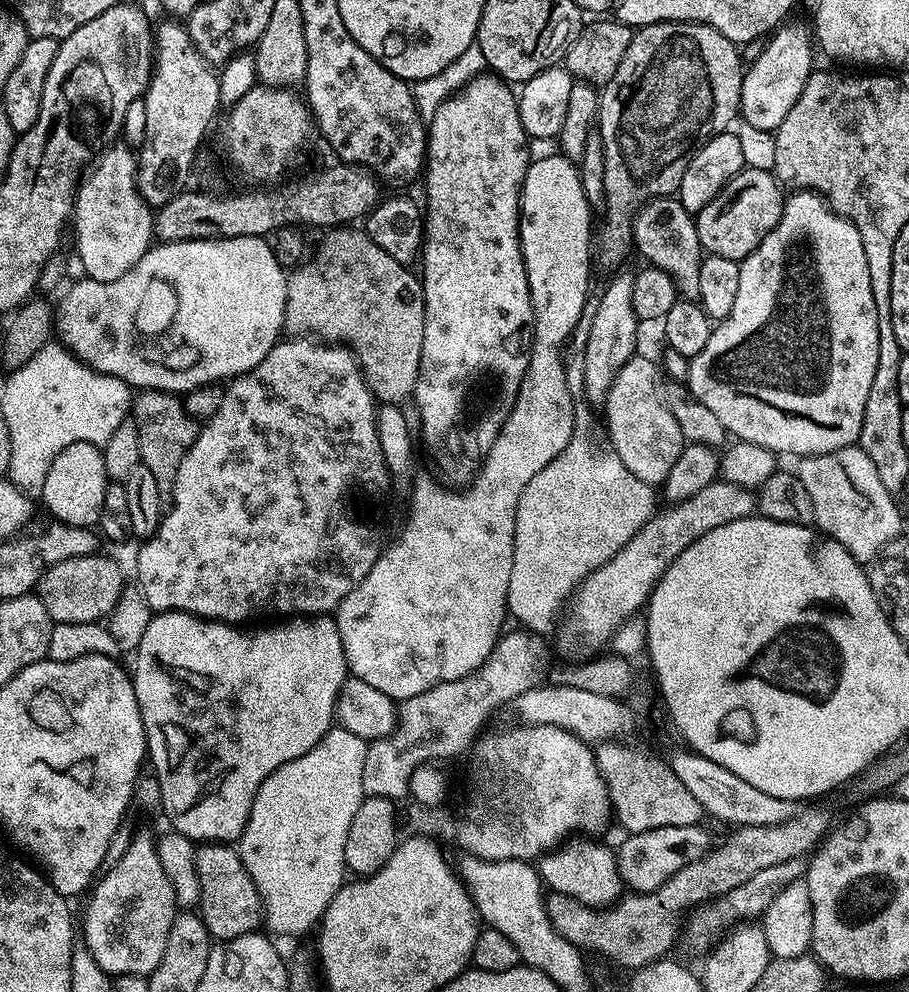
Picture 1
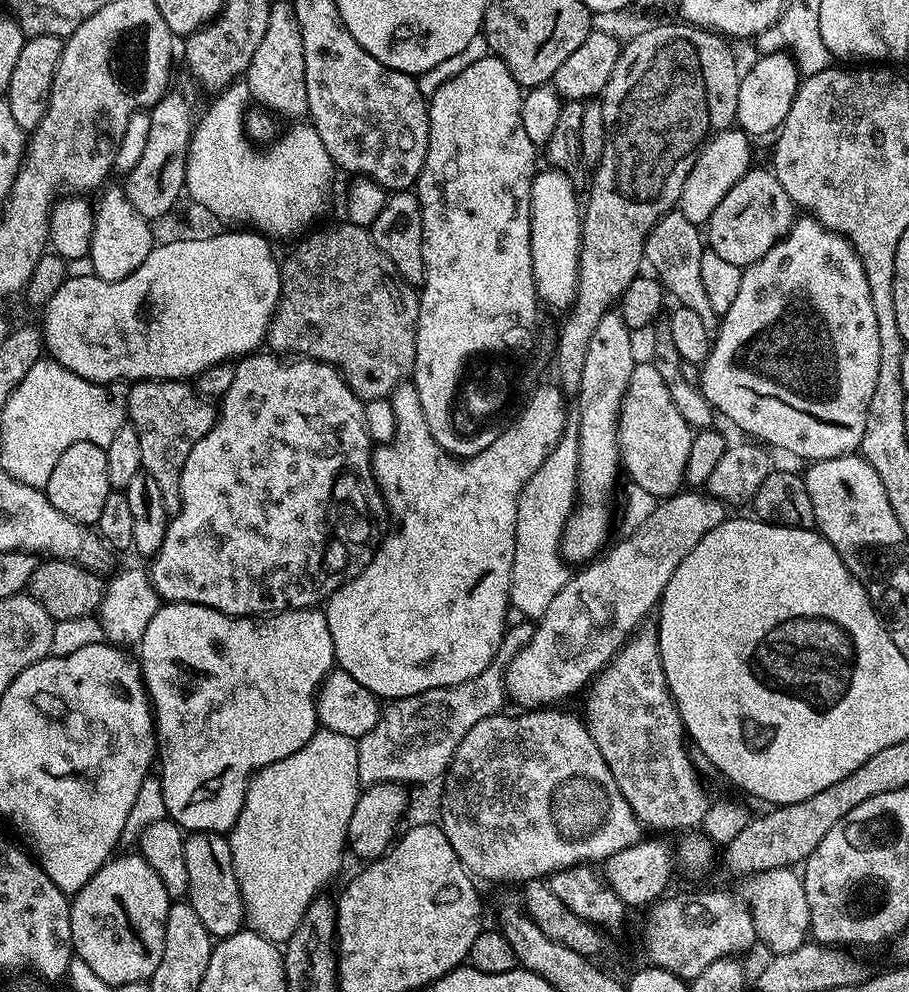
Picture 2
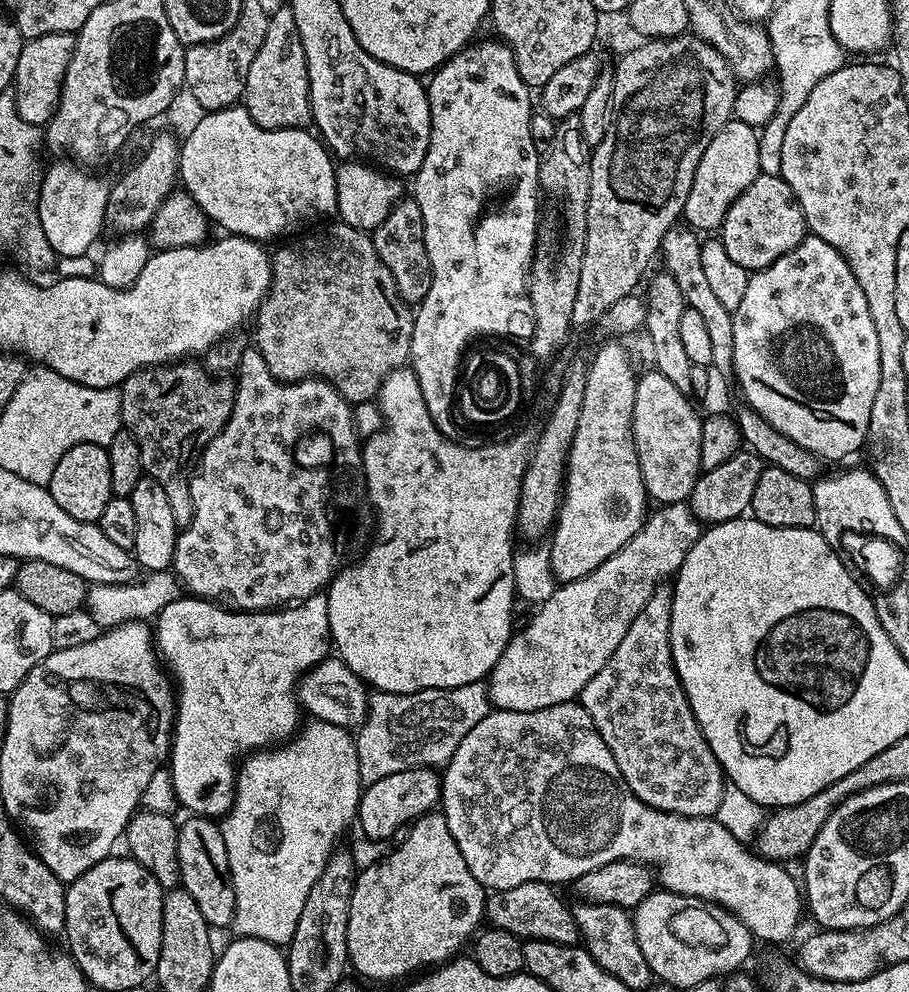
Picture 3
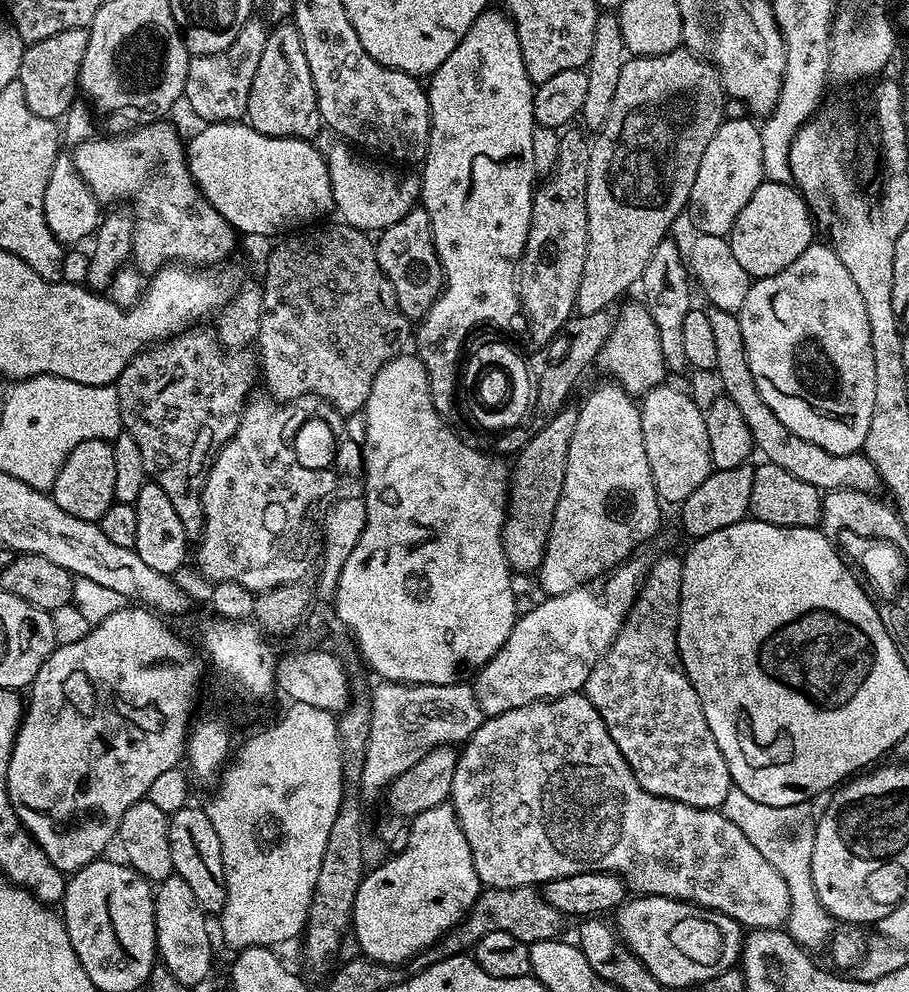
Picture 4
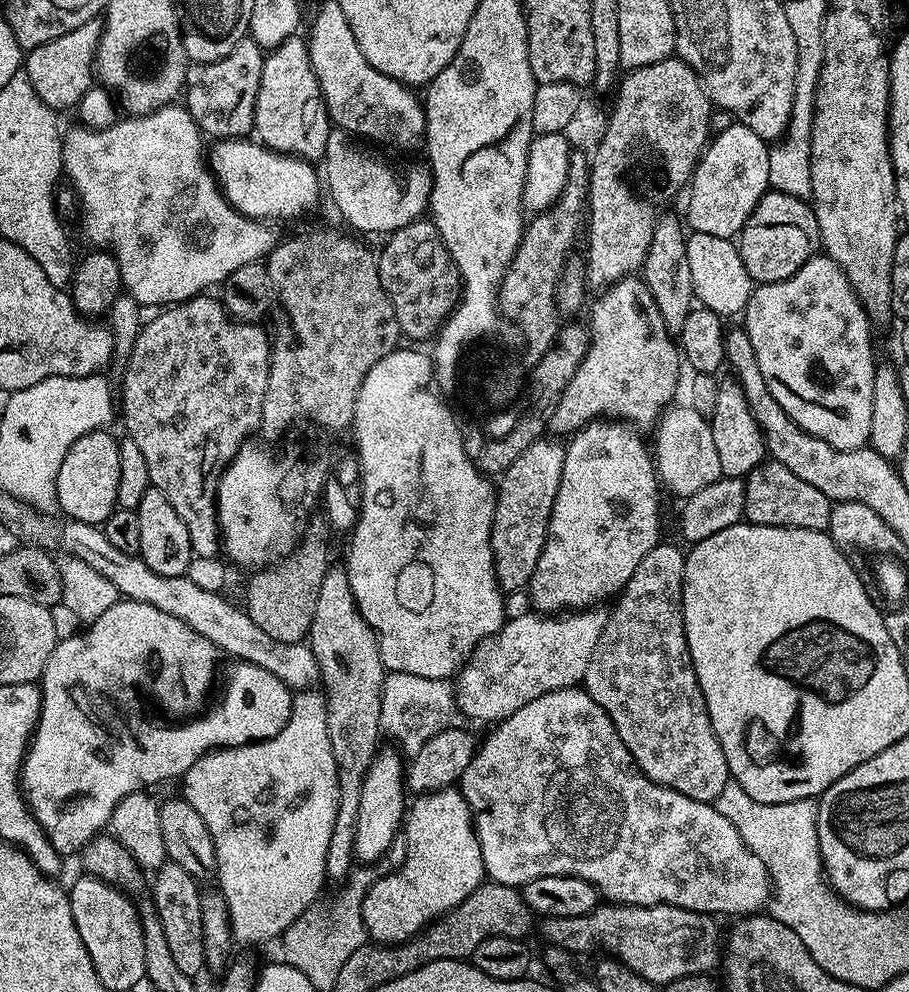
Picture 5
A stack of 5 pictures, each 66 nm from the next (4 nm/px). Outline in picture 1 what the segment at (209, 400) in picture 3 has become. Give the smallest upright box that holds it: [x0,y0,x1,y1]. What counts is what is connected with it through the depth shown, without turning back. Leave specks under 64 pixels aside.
[131,388,197,509]

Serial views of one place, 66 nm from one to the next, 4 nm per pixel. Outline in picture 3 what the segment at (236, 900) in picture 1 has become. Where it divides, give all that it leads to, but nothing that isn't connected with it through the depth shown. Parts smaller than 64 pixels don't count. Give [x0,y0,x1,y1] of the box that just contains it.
[178,815,234,929]

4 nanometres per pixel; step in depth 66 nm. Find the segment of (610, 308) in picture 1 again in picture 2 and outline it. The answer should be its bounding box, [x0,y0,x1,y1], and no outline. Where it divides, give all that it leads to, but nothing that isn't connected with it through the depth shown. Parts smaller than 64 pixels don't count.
[560,310,638,566]

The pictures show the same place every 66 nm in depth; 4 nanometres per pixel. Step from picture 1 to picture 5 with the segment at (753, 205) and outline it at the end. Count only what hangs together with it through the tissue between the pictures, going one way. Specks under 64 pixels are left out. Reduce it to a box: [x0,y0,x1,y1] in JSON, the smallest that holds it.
[738,191,820,285]

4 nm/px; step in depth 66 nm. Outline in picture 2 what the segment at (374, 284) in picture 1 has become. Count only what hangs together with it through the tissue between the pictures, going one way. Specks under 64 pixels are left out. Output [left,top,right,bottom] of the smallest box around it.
[267,222,420,402]

